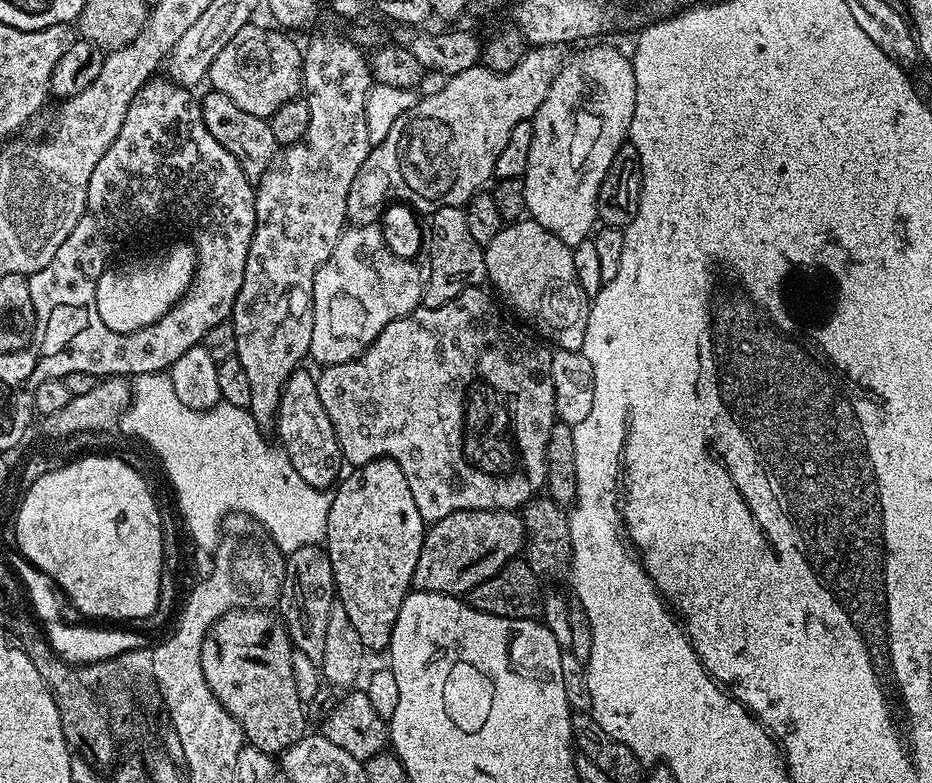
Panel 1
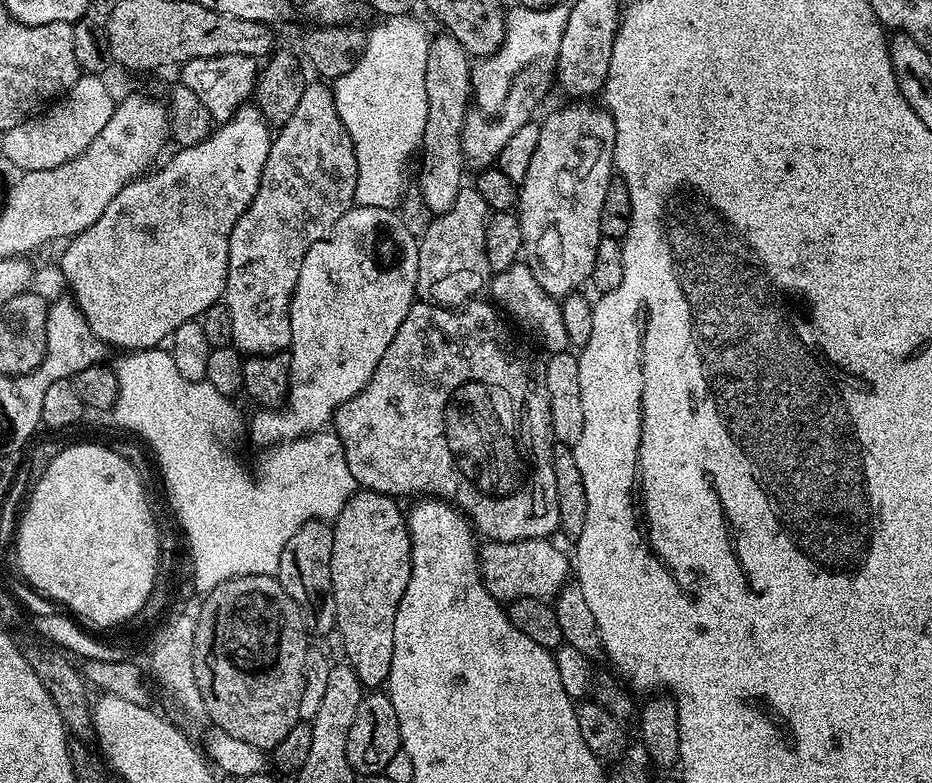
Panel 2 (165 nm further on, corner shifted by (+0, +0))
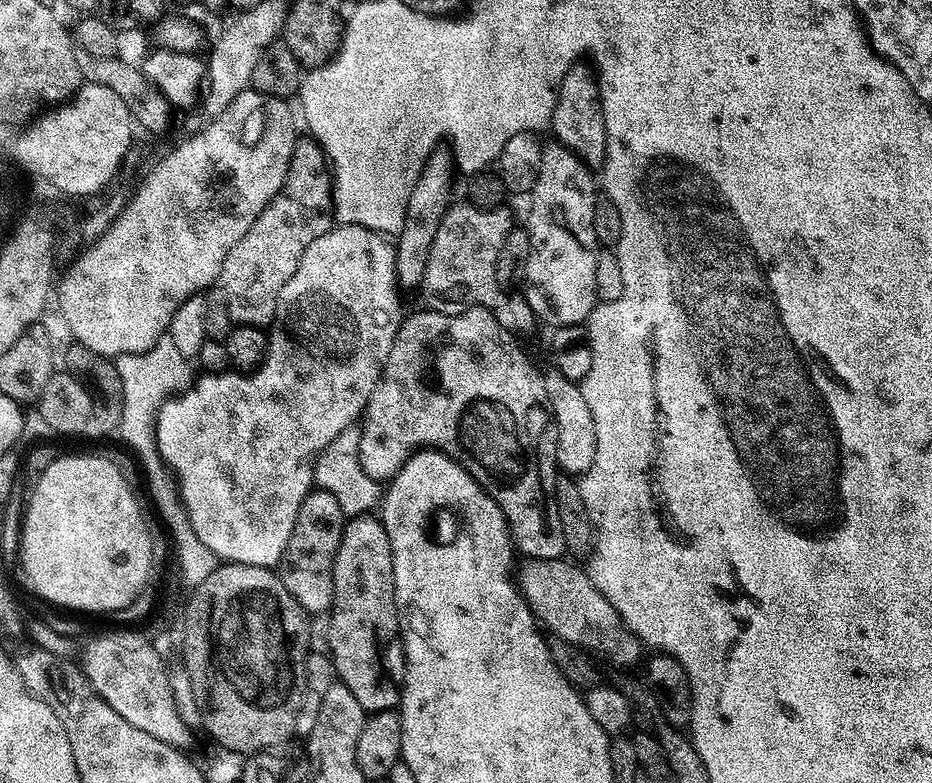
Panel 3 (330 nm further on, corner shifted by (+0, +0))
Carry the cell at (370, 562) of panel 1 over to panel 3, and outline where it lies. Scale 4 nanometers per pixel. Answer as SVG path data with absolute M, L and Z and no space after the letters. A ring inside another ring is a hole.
M365 514L363 516L354 516L345 523L340 545L338 546L335 556L332 557L332 573L334 574L334 599L332 599L332 607L326 616L326 619L328 619L328 647L326 647L326 652L333 662L335 675L341 683L347 686L350 690L350 694L354 694L354 698L358 698L358 706L362 706L365 713L375 714L377 712L393 711L400 702L400 688L398 687L397 681L395 684L395 682L388 677L388 672L384 669L383 660L384 647L386 647L392 639L397 639L400 631L400 615L396 613L396 599L394 598L394 562L392 561L392 551L390 550L390 538L386 534L383 522L375 515Z

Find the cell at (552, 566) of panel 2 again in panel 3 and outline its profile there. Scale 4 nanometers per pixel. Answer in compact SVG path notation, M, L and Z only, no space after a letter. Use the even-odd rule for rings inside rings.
M564 558L529 559L527 563L520 576L518 572L518 587L532 609L532 615L549 633L552 631L557 636L557 641L589 653L601 652L610 663L617 664L620 668L639 658L642 651L640 639L626 627L618 610L614 610L614 606L606 602L606 598L595 588L587 571L581 565L580 568L576 565L579 563Z

